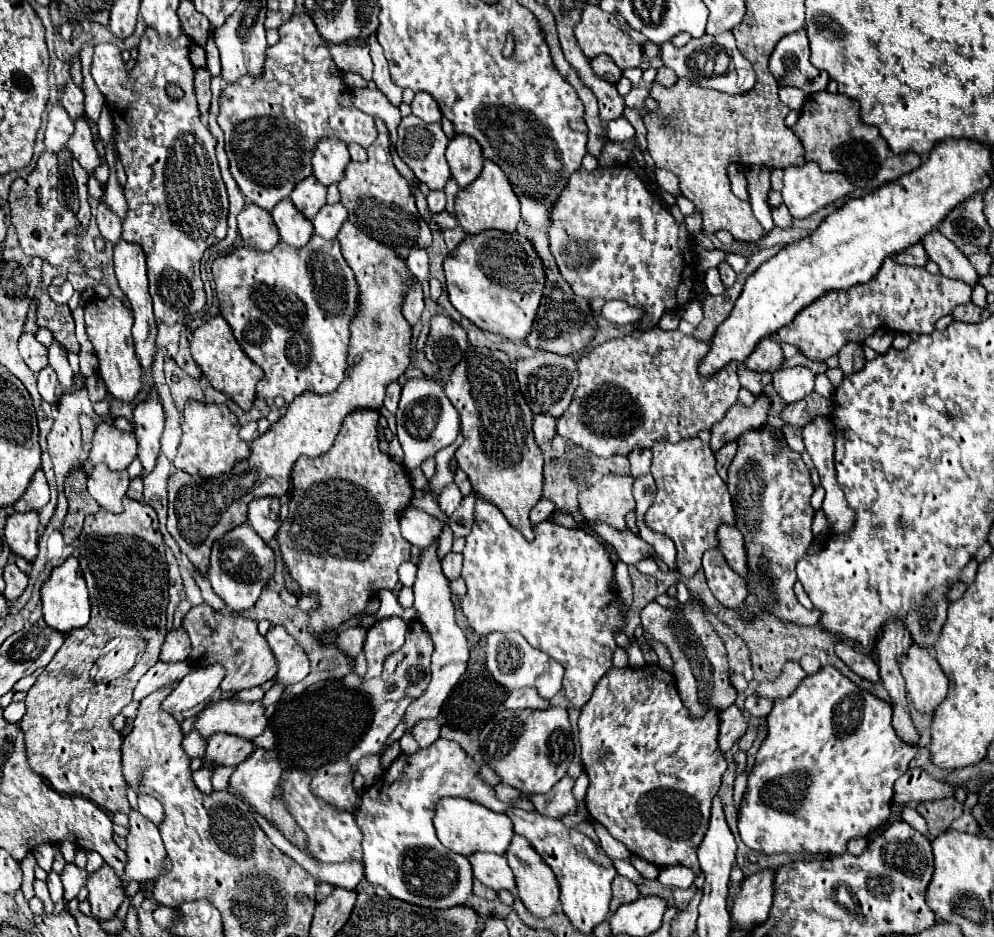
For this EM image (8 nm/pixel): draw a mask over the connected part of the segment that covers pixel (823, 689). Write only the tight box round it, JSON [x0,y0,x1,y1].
[739,665,917,855]

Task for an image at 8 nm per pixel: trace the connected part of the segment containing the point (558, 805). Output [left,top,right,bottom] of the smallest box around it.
[531,775,577,819]

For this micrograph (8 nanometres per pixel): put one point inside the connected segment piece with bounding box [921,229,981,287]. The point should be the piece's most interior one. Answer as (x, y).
(952, 263)

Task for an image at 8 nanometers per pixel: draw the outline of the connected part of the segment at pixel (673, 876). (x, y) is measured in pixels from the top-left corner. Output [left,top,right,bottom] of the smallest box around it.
[659,865,695,889]

